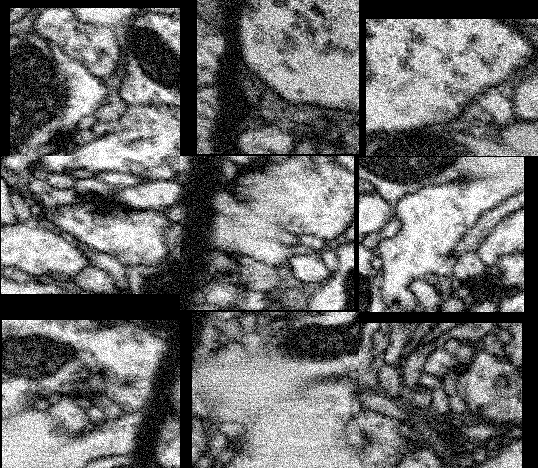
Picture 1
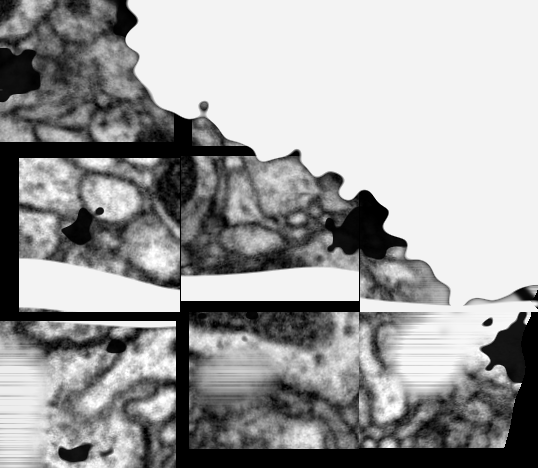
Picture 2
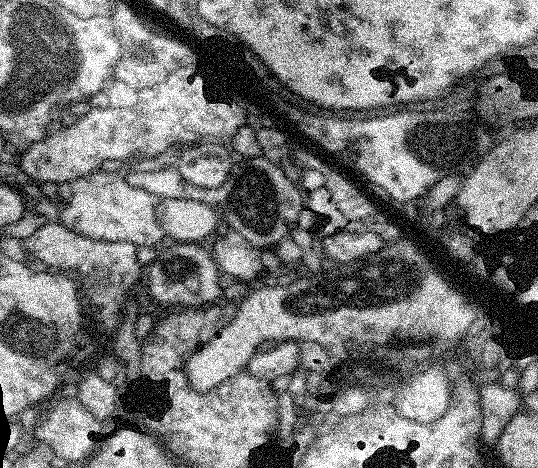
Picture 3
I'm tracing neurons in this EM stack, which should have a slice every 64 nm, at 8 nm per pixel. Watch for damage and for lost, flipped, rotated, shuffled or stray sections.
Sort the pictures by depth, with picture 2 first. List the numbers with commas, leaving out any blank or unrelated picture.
2, 3, 1

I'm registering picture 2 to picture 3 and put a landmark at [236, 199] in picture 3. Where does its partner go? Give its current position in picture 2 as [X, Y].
[169, 185]

